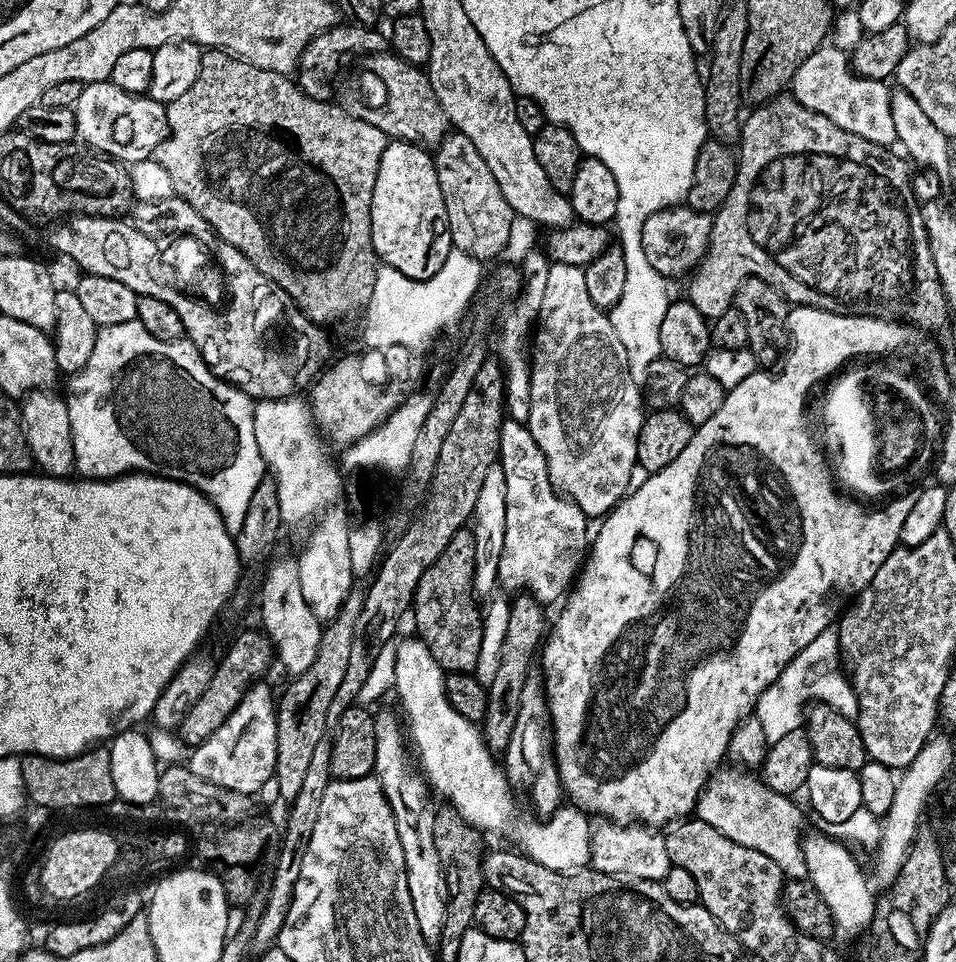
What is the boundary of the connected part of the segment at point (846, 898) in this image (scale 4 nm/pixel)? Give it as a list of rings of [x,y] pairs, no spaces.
[[[820,830],[813,836],[805,835],[802,841],[808,870],[807,881],[818,890],[818,894],[822,894],[822,902],[830,906],[830,914],[837,929],[841,933],[844,931],[848,936],[856,936],[860,931],[863,933],[875,915],[876,900],[874,895],[872,896],[873,885],[870,882],[868,885],[859,864],[847,852],[848,848],[841,841]]]

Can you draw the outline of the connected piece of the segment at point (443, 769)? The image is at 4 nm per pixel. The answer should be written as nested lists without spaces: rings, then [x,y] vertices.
[[[419,638],[411,639],[402,641],[400,648],[395,649],[394,692],[400,695],[406,732],[418,748],[427,783],[437,795],[440,793],[449,799],[447,801],[456,809],[457,815],[480,831],[506,832],[510,829],[516,846],[528,859],[555,872],[587,869],[592,855],[589,817],[575,806],[562,806],[549,818],[540,819],[544,820],[542,822],[530,816],[514,821],[510,817],[514,790],[501,763],[486,746],[481,729],[450,706],[450,698],[446,698],[444,669],[434,662],[430,650],[426,650]]]

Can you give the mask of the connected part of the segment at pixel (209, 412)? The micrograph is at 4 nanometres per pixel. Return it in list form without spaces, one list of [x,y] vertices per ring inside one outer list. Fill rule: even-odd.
[[[135,319],[130,322],[118,322],[114,326],[103,326],[97,331],[94,350],[80,371],[71,377],[66,391],[72,441],[74,442],[75,471],[81,477],[93,480],[111,480],[113,476],[123,476],[134,472],[146,472],[149,476],[165,476],[171,480],[180,480],[184,484],[194,486],[213,504],[224,520],[226,530],[235,534],[242,530],[242,522],[246,519],[246,509],[250,507],[250,498],[254,490],[258,490],[261,480],[266,476],[266,465],[258,450],[258,438],[254,438],[254,400],[235,383],[222,380],[216,372],[208,368],[195,345],[187,338],[183,340],[159,340]]]

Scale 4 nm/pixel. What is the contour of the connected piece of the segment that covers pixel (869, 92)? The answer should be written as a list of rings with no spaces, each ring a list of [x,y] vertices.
[[[832,42],[814,50],[814,54],[806,58],[806,62],[796,67],[790,92],[799,104],[830,118],[830,122],[834,122],[842,130],[858,134],[858,138],[866,138],[870,142],[885,146],[896,140],[894,118],[890,110],[892,97],[889,85],[882,80],[856,75],[849,53],[835,48]]]

